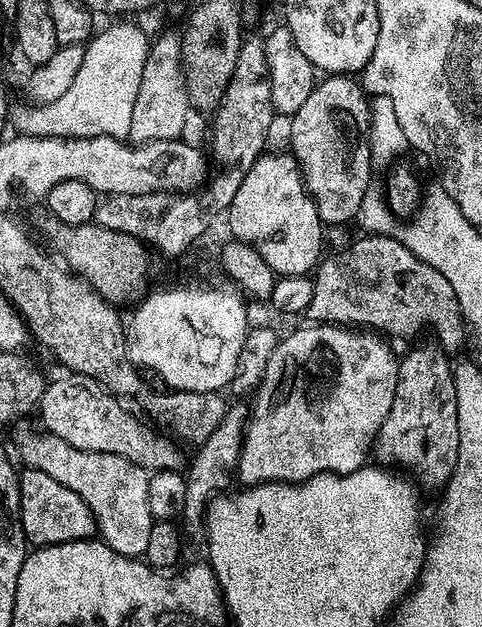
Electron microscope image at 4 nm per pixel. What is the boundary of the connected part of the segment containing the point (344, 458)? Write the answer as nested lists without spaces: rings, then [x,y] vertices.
[[[314,324],[306,326],[310,328],[298,328],[295,332],[283,335],[279,339],[276,350],[272,350],[272,358],[268,358],[268,366],[262,375],[262,382],[256,389],[258,395],[258,408],[251,407],[246,421],[246,432],[242,436],[242,449],[236,469],[236,480],[242,486],[255,484],[301,484],[303,480],[310,480],[313,476],[333,474],[335,476],[347,476],[349,472],[355,472],[357,468],[367,463],[366,455],[371,455],[374,447],[374,437],[378,435],[384,418],[388,418],[388,410],[392,410],[392,398],[396,394],[396,382],[398,381],[399,357],[385,344],[387,341],[381,335],[371,334],[366,330],[351,330],[346,326],[332,324]]]

